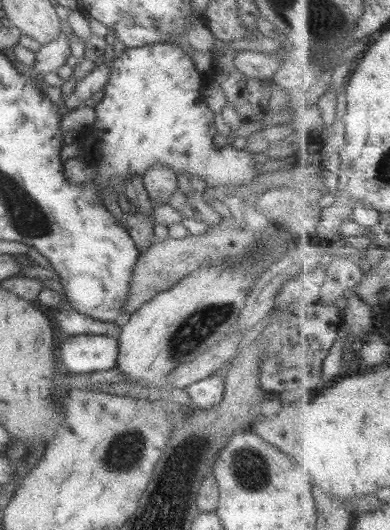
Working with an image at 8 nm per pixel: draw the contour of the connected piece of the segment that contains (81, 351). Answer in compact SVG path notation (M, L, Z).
M102 334L69 335L58 348L60 364L69 374L88 374L116 367L117 338Z

